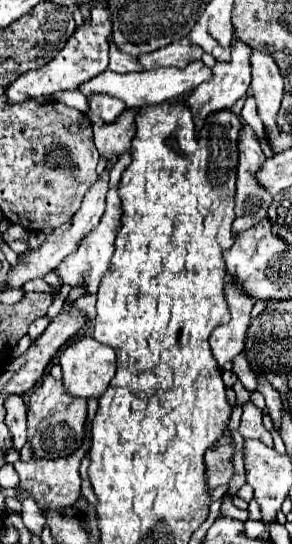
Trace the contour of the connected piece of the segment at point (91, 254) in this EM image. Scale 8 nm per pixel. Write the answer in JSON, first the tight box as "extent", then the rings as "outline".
{"extent":[55,186,119,294],"outline":[[[117,186],[109,188],[107,198],[105,198],[105,212],[103,218],[99,220],[99,224],[91,230],[91,234],[87,234],[87,238],[83,238],[83,242],[79,244],[79,250],[75,254],[71,254],[71,258],[65,258],[57,268],[55,274],[59,274],[63,284],[71,284],[75,286],[87,286],[87,294],[95,294],[99,288],[99,282],[103,278],[103,274],[109,268],[109,260],[113,256],[113,242],[115,242],[115,228],[119,228],[119,196],[117,196]]]}

